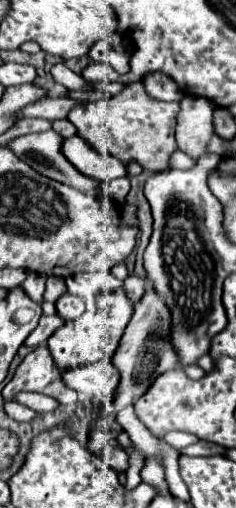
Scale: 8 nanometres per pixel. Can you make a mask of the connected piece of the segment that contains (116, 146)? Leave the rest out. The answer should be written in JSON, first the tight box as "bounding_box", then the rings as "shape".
{"bounding_box":[67,82,179,172],"shape":[[[141,82],[127,84],[117,96],[97,102],[77,104],[67,120],[77,128],[77,136],[85,138],[93,150],[99,154],[113,154],[121,158],[125,166],[137,162],[143,170],[157,172],[165,170],[175,144],[175,116],[179,112],[179,102],[159,102],[145,94]]]}

